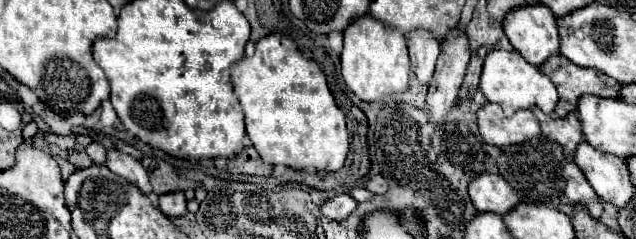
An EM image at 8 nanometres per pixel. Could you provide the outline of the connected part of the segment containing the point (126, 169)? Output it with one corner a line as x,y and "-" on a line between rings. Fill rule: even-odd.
107,150
105,166
123,178
129,178
129,182
135,182
147,196
151,194
151,184
149,184
147,172
141,166
141,162
135,160
133,156
123,154
121,150

